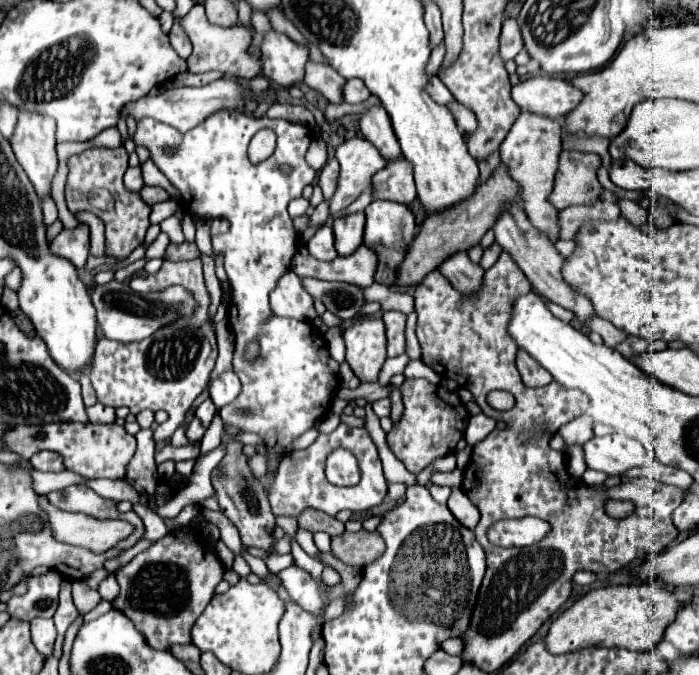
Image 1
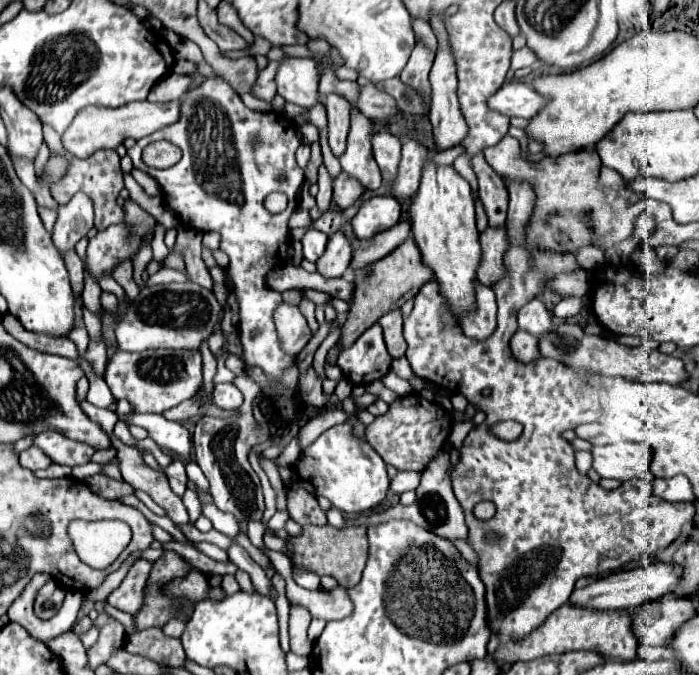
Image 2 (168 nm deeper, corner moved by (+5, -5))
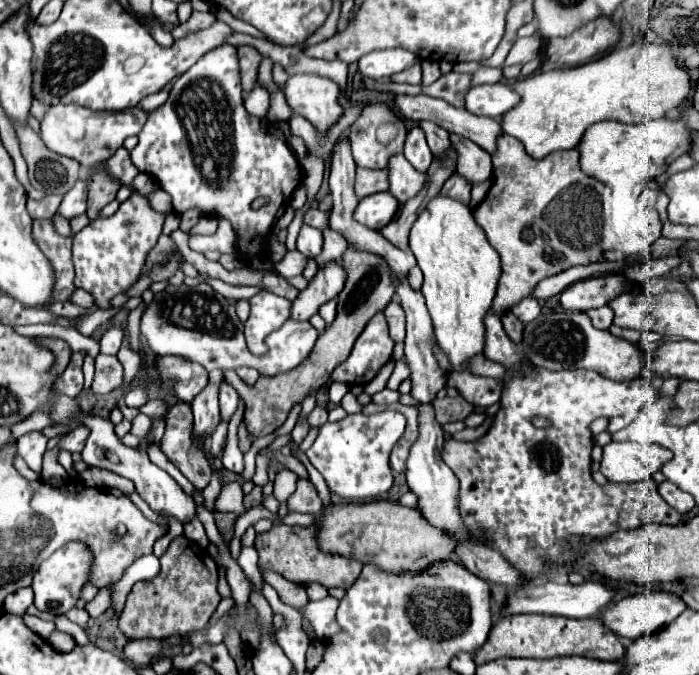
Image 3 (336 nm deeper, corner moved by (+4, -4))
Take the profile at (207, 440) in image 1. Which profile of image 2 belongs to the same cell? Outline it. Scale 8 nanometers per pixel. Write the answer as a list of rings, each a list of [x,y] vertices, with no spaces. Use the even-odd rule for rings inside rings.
[[[185,491],[185,495],[181,497],[183,499],[183,505],[185,505],[185,509],[187,509],[187,513],[189,513],[189,521],[191,523],[195,523],[199,517],[201,517],[201,503],[199,503],[199,499],[197,499],[197,495],[193,493],[193,491]]]

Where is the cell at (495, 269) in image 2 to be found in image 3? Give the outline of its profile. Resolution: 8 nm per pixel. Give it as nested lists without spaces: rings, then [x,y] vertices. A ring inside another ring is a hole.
[[[500,134],[492,164],[494,184],[484,202],[474,208],[474,216],[500,254],[502,274],[492,308],[504,314],[524,300],[542,278],[576,264],[602,262],[602,252],[612,250],[616,240],[610,232],[612,190],[580,168],[576,148],[536,160],[524,152],[520,140]]]

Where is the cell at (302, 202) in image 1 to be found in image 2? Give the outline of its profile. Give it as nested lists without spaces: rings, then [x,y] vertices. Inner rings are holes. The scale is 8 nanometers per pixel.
[[[295,209],[295,213],[291,215],[289,219],[289,227],[295,229],[295,227],[311,227],[313,225],[313,219],[309,217],[309,211],[307,209]]]

